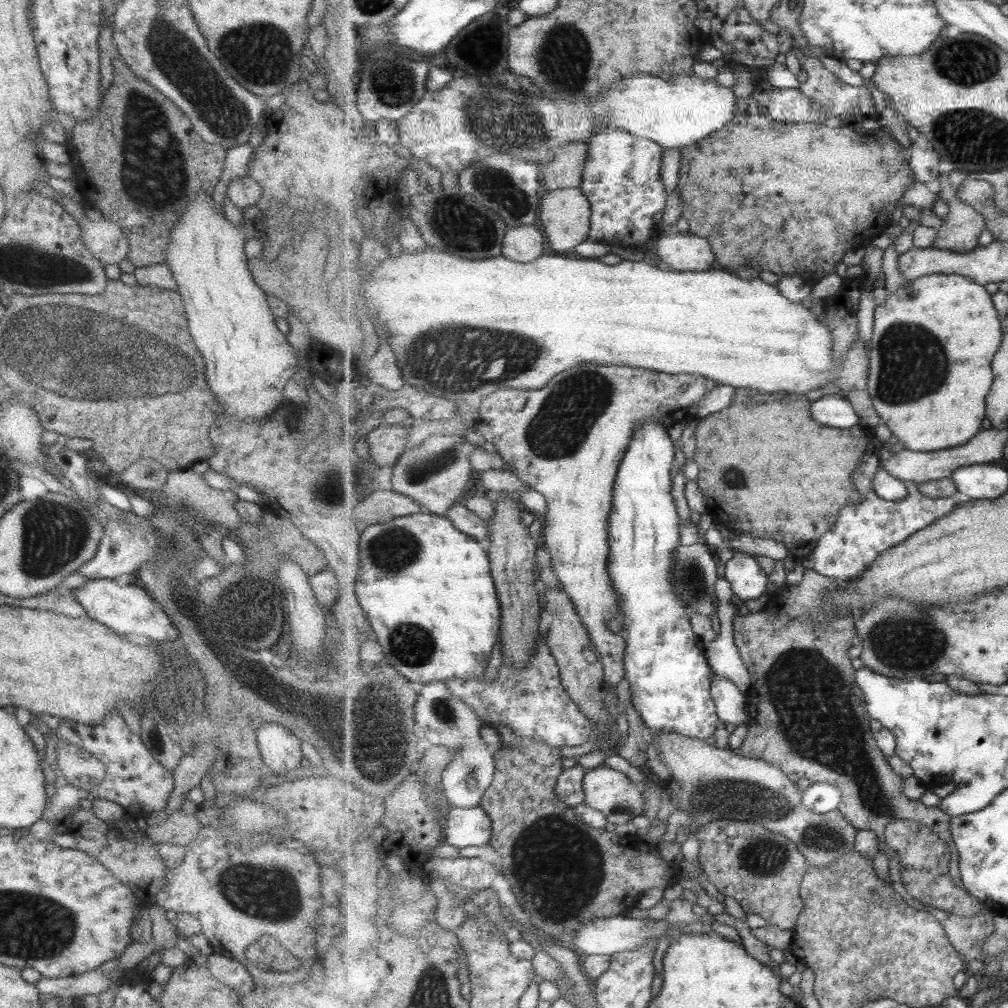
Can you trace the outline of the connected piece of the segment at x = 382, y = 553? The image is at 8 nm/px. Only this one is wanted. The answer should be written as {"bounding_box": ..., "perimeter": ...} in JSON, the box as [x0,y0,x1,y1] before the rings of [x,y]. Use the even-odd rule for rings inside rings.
{"bounding_box":[356,512,502,685],"perimeter":[[[429,512],[415,513],[394,518],[391,522],[379,522],[366,526],[362,531],[360,540],[360,570],[356,580],[356,595],[368,616],[368,621],[378,640],[380,651],[384,653],[385,662],[391,662],[391,666],[395,666],[397,672],[403,672],[409,681],[425,685],[429,682],[451,680],[451,678],[471,680],[471,678],[483,677],[483,672],[487,670],[489,660],[491,660],[491,652],[497,644],[498,632],[501,631],[502,627],[501,601],[492,574],[490,555],[481,548],[478,540],[455,526],[454,522],[445,515]]]}

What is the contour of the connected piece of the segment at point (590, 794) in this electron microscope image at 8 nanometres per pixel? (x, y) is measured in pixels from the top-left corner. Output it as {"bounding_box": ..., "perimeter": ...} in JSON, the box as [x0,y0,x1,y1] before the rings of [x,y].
{"bounding_box":[584,766,646,825],"perimeter":[[[599,766],[596,769],[587,770],[584,779],[584,791],[586,792],[587,805],[602,811],[607,816],[607,821],[613,825],[631,823],[637,816],[645,816],[646,806],[644,791],[641,785],[631,781],[627,774],[619,770],[613,770],[609,766]]]}

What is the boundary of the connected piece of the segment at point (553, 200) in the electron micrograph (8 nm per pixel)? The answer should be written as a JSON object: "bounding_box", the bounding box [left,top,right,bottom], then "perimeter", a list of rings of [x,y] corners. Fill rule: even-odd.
{"bounding_box":[540,187,592,252],"perimeter":[[[580,187],[543,191],[540,204],[540,220],[552,249],[559,252],[573,250],[590,238],[592,204]]]}

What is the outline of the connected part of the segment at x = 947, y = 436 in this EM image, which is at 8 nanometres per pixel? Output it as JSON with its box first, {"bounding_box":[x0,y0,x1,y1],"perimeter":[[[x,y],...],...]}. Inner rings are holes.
{"bounding_box":[867,274,1003,451],"perimeter":[[[931,274],[907,284],[904,288],[900,287],[896,292],[888,295],[887,300],[882,306],[880,305],[876,308],[875,316],[867,389],[874,409],[880,419],[888,426],[892,434],[906,443],[906,446],[913,451],[945,450],[967,444],[981,430],[981,424],[983,424],[983,420],[987,417],[986,399],[987,395],[991,393],[991,389],[994,388],[995,380],[993,361],[1003,345],[1003,320],[996,310],[993,295],[991,296],[985,290],[985,286],[979,285],[965,276],[957,274]]]}

